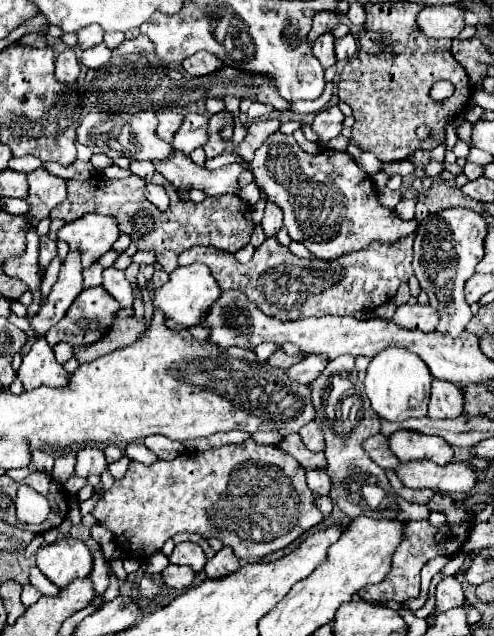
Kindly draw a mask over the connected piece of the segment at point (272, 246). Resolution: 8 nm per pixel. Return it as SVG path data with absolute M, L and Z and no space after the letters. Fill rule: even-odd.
M414 234L404 236L392 244L384 242L372 242L368 248L344 254L336 260L308 260L308 258L298 258L294 256L286 246L282 246L274 236L266 238L254 252L252 260L248 264L240 264L234 254L222 252L214 246L196 246L186 250L178 262L180 266L188 266L192 262L202 262L208 264L212 270L212 276L216 278L218 286L222 290L238 290L248 296L250 302L254 302L266 316L268 314L300 314L298 318L308 318L308 316L326 316L326 314L338 314L338 316L352 316L358 310L372 310L376 306L382 306L384 302L392 300L398 292L398 286L402 282L408 282L408 278L414 274L412 272L412 242Z

